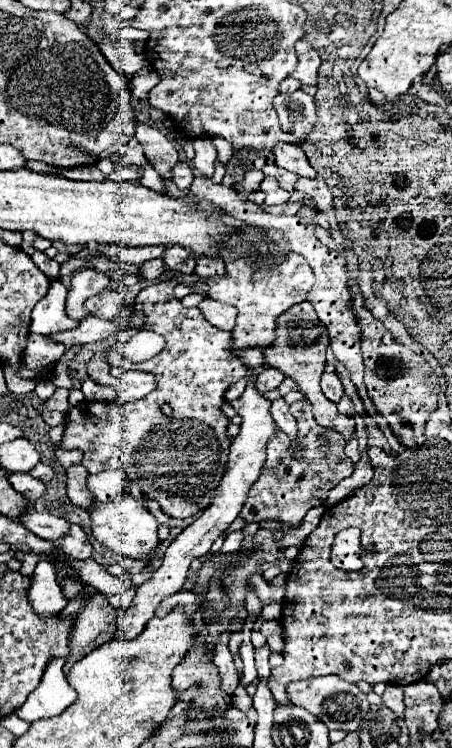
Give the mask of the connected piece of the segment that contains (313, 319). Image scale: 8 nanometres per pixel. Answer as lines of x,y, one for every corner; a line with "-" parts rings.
301,302
291,306
287,312
283,312
277,318
277,342
273,342
273,346
265,350
265,356
273,368
293,378
299,384
299,388
307,394
307,400
313,404
313,414
317,424
339,432
345,440
351,440
355,434
355,420
349,416
343,416
331,400
325,400
319,386
319,380
325,368
327,346
329,346
329,336
327,336
325,324
321,324
321,320
315,314
315,308
309,302

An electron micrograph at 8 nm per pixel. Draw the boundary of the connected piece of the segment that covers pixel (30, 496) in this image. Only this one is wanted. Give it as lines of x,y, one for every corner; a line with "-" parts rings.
11,474
11,476
9,476
9,482
11,482
11,486
13,486
19,494
27,496
27,500
29,500
31,504
35,504
35,502
45,494
45,490
47,490
43,482
31,478
29,474

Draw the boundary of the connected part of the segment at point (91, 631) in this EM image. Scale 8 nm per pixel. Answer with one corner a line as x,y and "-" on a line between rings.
83,588
87,594
87,604
81,608
73,622
73,632
69,634
69,656
65,658
63,672
67,674
71,666
99,648
101,644
109,642
117,634
117,616
119,612
113,608
109,598
93,588

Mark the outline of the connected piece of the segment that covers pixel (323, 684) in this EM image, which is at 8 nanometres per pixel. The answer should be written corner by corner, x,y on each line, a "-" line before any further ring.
321,676
321,678
309,678
309,680
299,680
299,682
289,682
287,684
287,696
291,704
301,706
309,710
313,716
317,716
323,724
327,724
329,730
347,730
355,732
359,730
361,720
369,714
369,702
367,696
351,682
341,680
339,676

